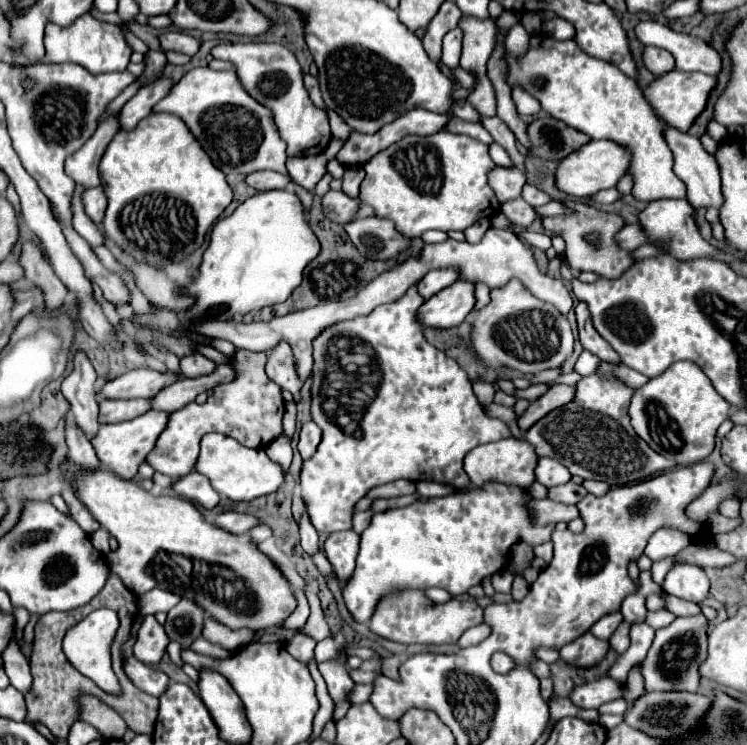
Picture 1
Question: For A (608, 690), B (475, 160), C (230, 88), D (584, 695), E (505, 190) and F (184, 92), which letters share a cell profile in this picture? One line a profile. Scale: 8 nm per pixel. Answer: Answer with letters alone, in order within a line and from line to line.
A D
B
C F
E

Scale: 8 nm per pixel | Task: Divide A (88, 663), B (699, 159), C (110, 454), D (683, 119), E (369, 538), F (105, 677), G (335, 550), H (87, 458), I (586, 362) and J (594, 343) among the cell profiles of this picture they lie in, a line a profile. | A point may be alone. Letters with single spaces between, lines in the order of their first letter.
A F
B
C
D
E
G
H
I
J

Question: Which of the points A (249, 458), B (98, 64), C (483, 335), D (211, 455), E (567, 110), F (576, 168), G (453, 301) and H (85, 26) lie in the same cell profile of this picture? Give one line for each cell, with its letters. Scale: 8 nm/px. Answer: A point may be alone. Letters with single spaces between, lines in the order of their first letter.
A D
B H
C
E
F
G

